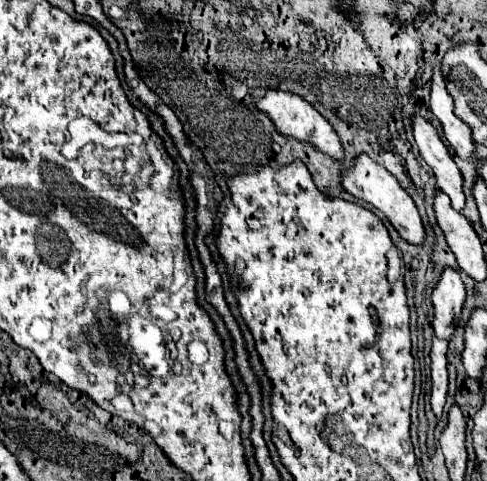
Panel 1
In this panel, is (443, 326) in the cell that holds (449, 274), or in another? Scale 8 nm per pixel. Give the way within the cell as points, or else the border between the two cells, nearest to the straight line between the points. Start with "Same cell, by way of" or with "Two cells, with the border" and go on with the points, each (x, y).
Same cell, by way of (448, 300)

